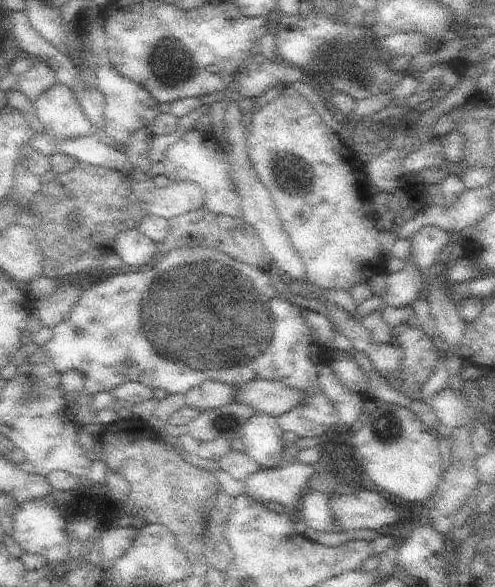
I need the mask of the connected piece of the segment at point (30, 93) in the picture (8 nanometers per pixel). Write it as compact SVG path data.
M34 59L32 67L18 77L18 89L34 104L35 101L57 82L52 68L44 61Z

